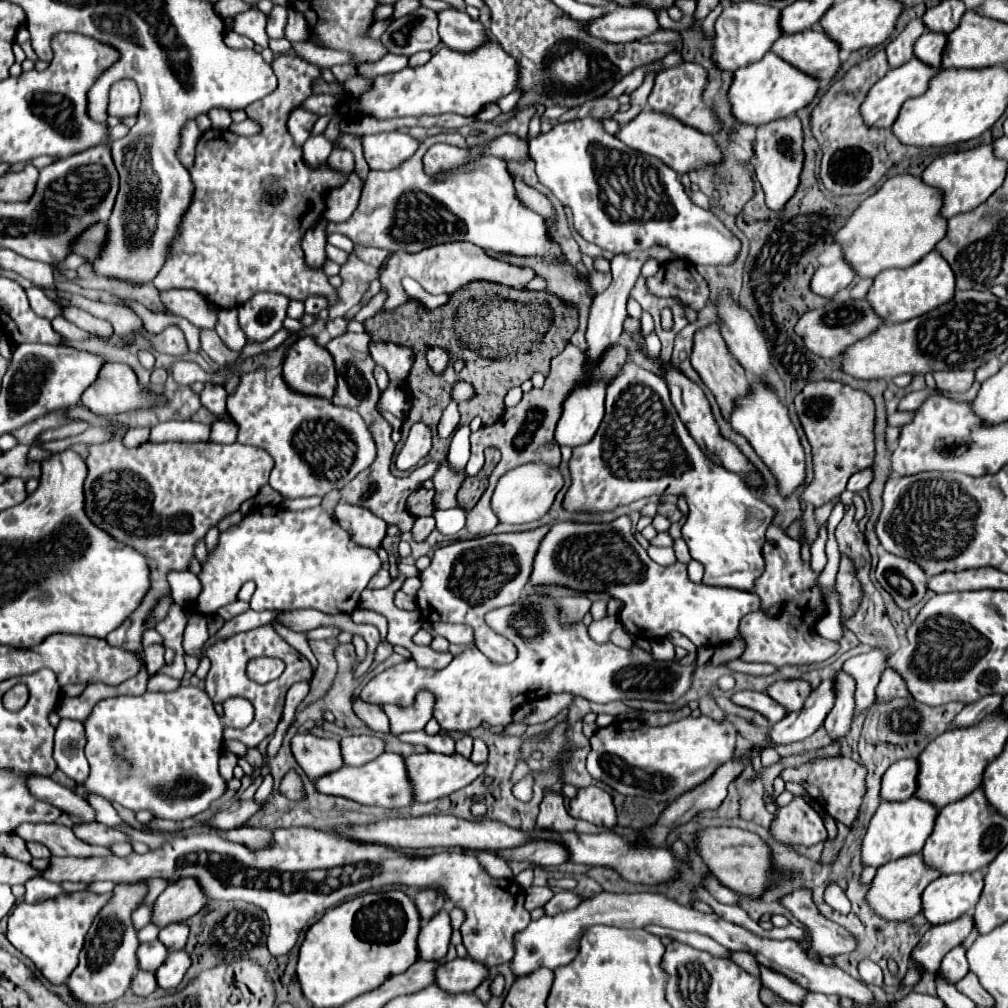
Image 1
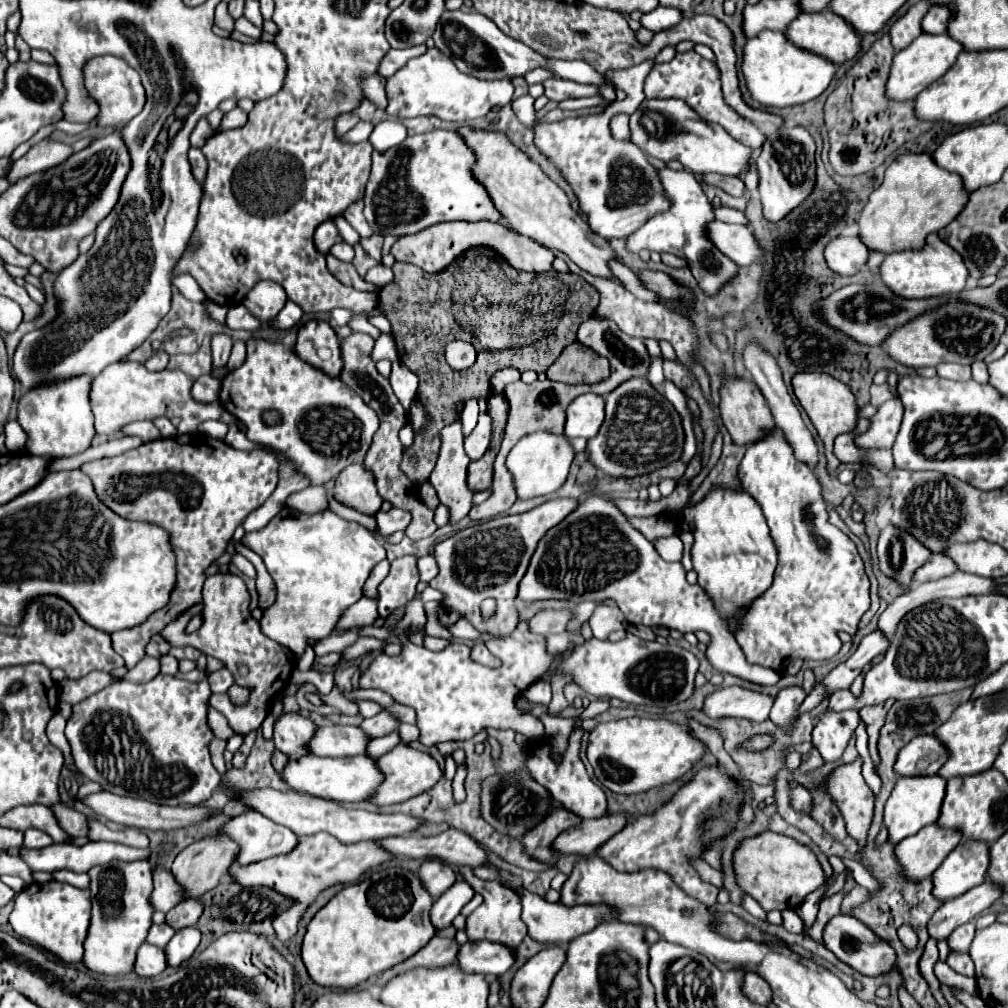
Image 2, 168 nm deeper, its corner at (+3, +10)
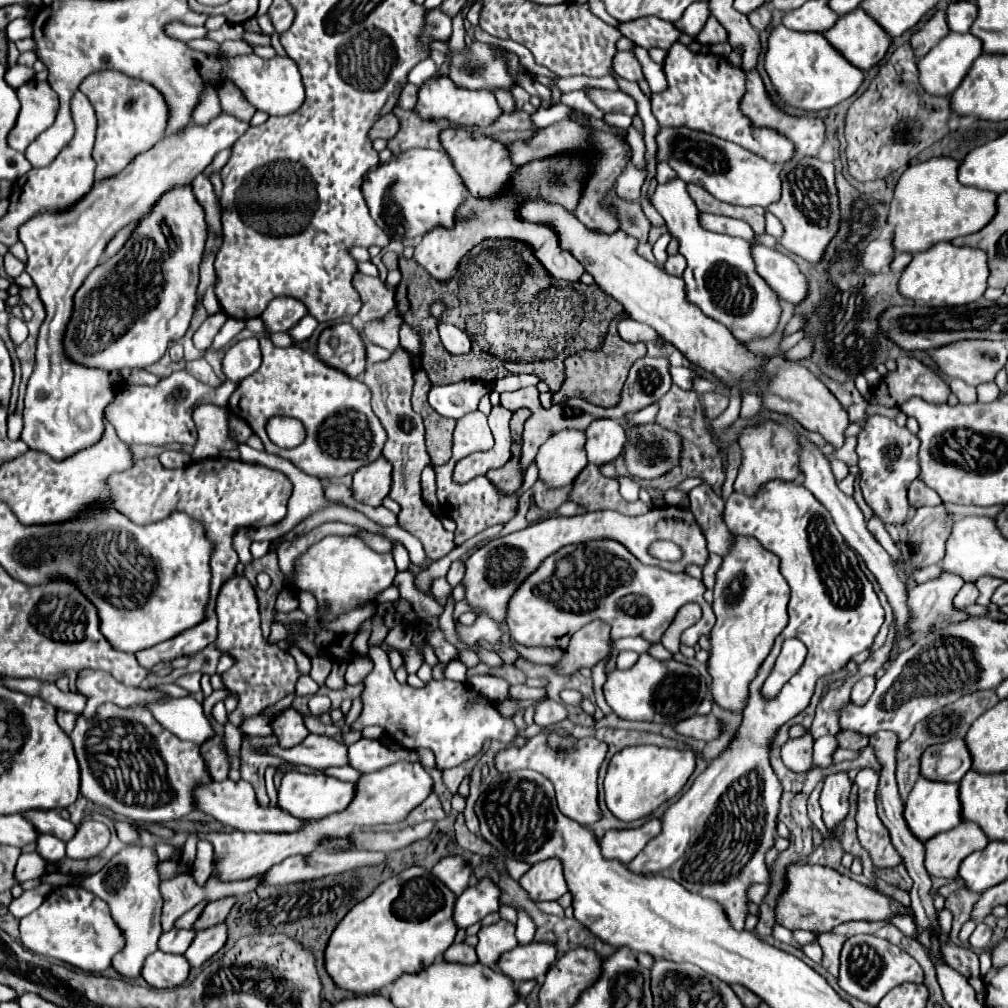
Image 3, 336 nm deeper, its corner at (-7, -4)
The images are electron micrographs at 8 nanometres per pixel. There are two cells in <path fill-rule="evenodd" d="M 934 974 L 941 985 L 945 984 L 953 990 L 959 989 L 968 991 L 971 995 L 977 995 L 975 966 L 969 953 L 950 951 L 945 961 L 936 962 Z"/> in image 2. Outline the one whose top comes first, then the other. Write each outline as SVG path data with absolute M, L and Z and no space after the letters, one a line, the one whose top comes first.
M950 951L945 962L958 974L975 977L975 966L973 965L969 953L957 953L957 951Z
M945 961L936 962L934 966L934 974L941 985L945 984L953 990L959 989L968 991L971 995L977 995L977 983L975 977L968 977L954 972Z

